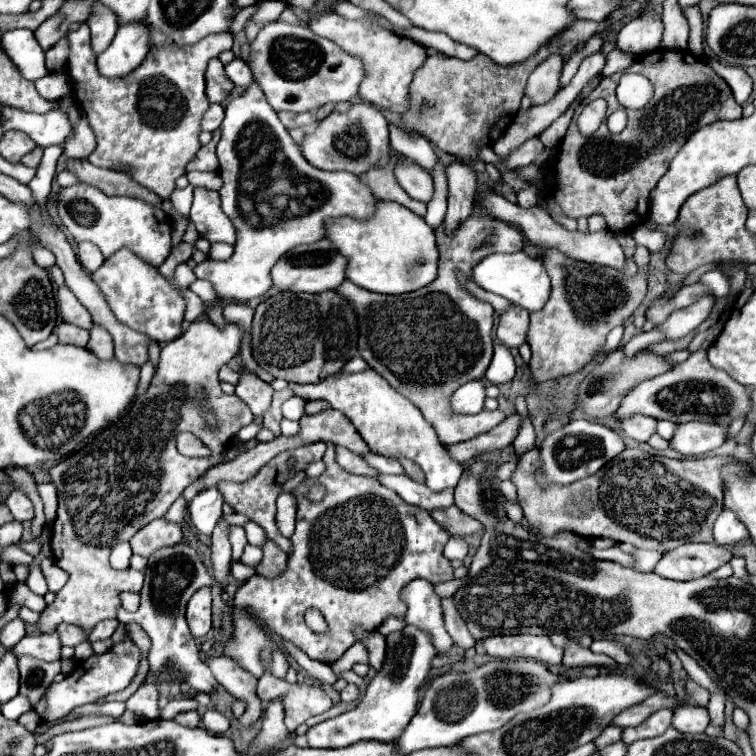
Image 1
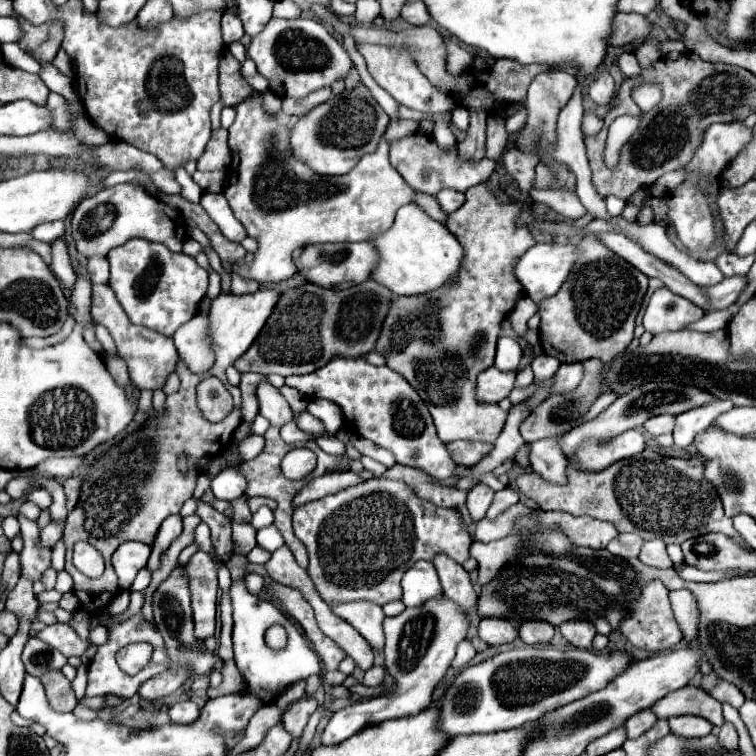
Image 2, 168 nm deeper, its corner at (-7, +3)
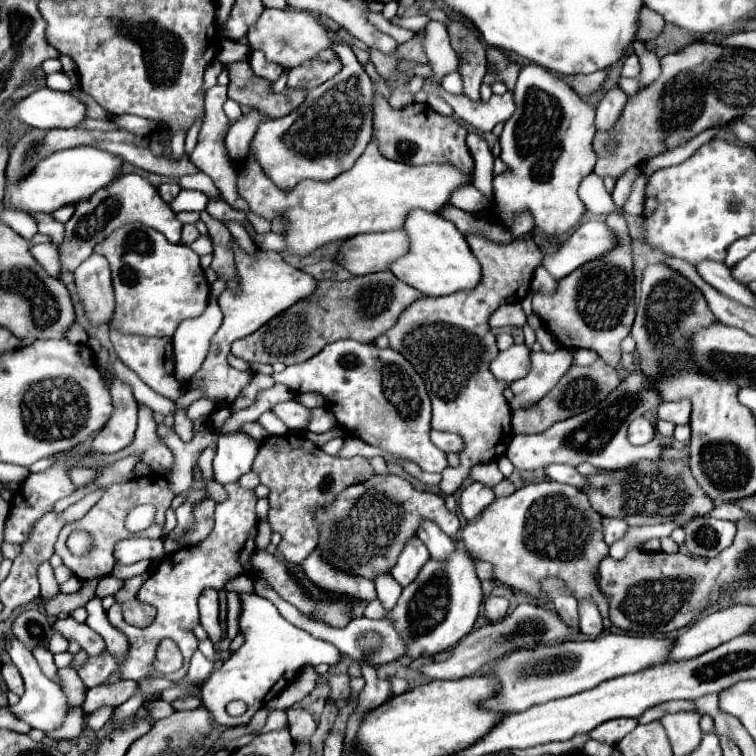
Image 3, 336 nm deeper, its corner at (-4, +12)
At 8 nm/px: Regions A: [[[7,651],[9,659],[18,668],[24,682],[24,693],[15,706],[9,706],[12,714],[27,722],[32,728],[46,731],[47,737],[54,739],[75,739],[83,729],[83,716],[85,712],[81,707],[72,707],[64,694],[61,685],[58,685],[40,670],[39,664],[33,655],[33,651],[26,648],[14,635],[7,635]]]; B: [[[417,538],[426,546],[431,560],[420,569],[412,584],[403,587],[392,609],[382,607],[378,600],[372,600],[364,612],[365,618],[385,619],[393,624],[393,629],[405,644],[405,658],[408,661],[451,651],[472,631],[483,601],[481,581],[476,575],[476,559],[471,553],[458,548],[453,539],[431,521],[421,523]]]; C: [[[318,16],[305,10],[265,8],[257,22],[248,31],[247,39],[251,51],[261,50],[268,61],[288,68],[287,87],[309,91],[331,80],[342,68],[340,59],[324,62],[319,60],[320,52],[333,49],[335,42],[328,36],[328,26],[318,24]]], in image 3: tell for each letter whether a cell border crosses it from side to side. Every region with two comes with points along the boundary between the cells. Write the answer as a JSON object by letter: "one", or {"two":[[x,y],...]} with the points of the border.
{"A":{"two":[[72,707],[59,727],[46,731]]},"B":{"two":[[457,547],[446,560],[431,559]]},"C":{"two":[[318,59],[312,59],[289,69]]}}

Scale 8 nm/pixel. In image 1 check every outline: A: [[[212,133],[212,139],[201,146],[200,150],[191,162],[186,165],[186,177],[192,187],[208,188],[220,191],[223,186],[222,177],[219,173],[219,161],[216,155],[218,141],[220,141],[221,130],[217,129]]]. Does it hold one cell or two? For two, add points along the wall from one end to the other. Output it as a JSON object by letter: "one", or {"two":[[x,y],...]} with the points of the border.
{"A":{"two":[[187,171],[203,170],[218,171]]}}

